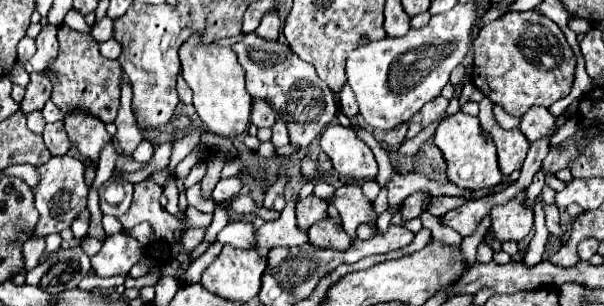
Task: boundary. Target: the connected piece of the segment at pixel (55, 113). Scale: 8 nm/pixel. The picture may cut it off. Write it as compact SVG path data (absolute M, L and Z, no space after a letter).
M52 100L46 102L42 114L44 114L46 122L56 122L56 120L62 120L62 118L64 118L64 114L60 112L60 108L56 108L56 104L52 104Z

